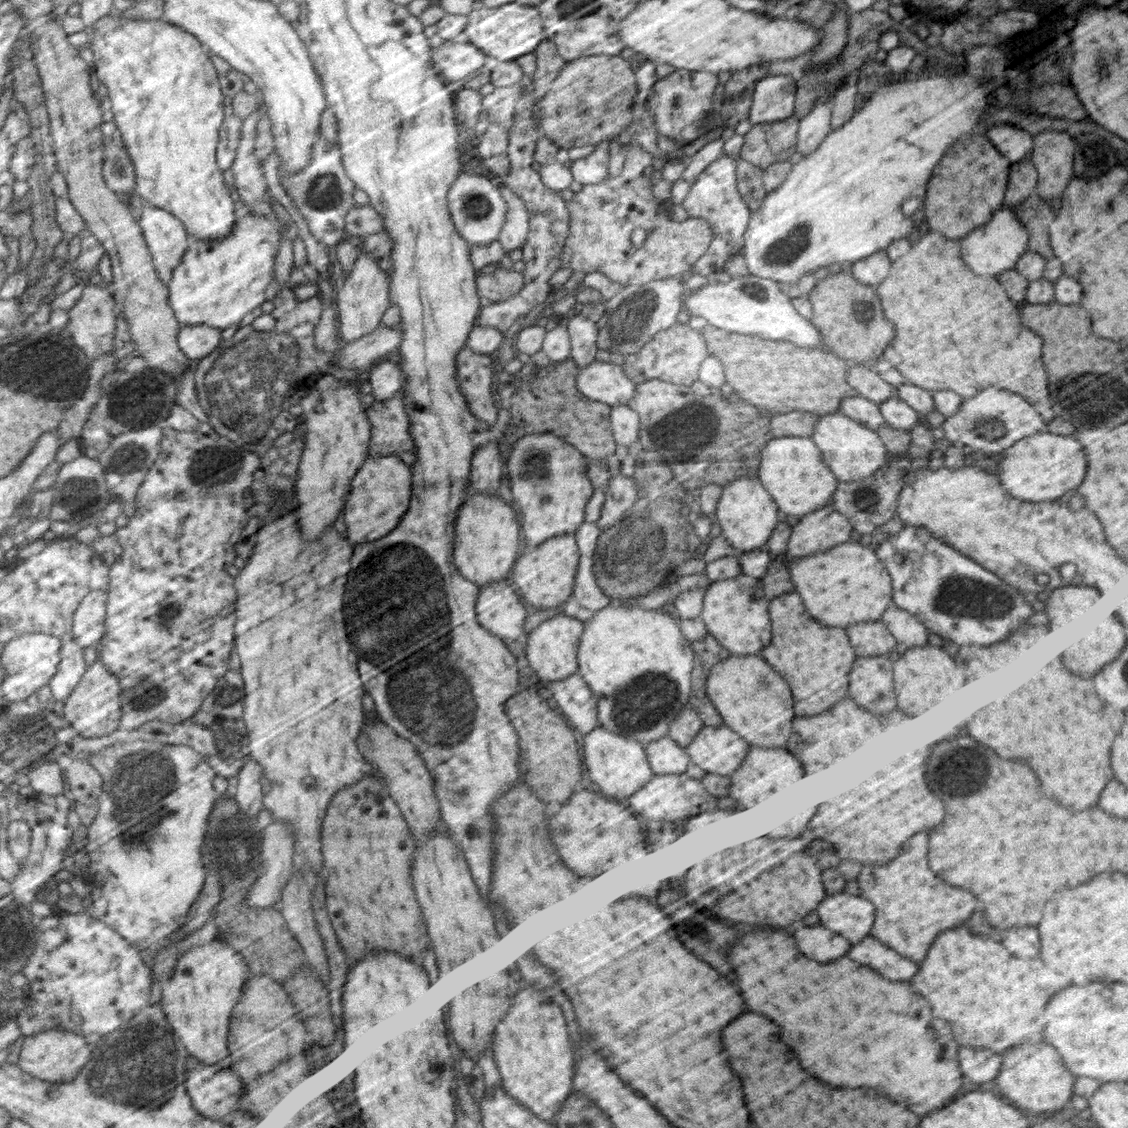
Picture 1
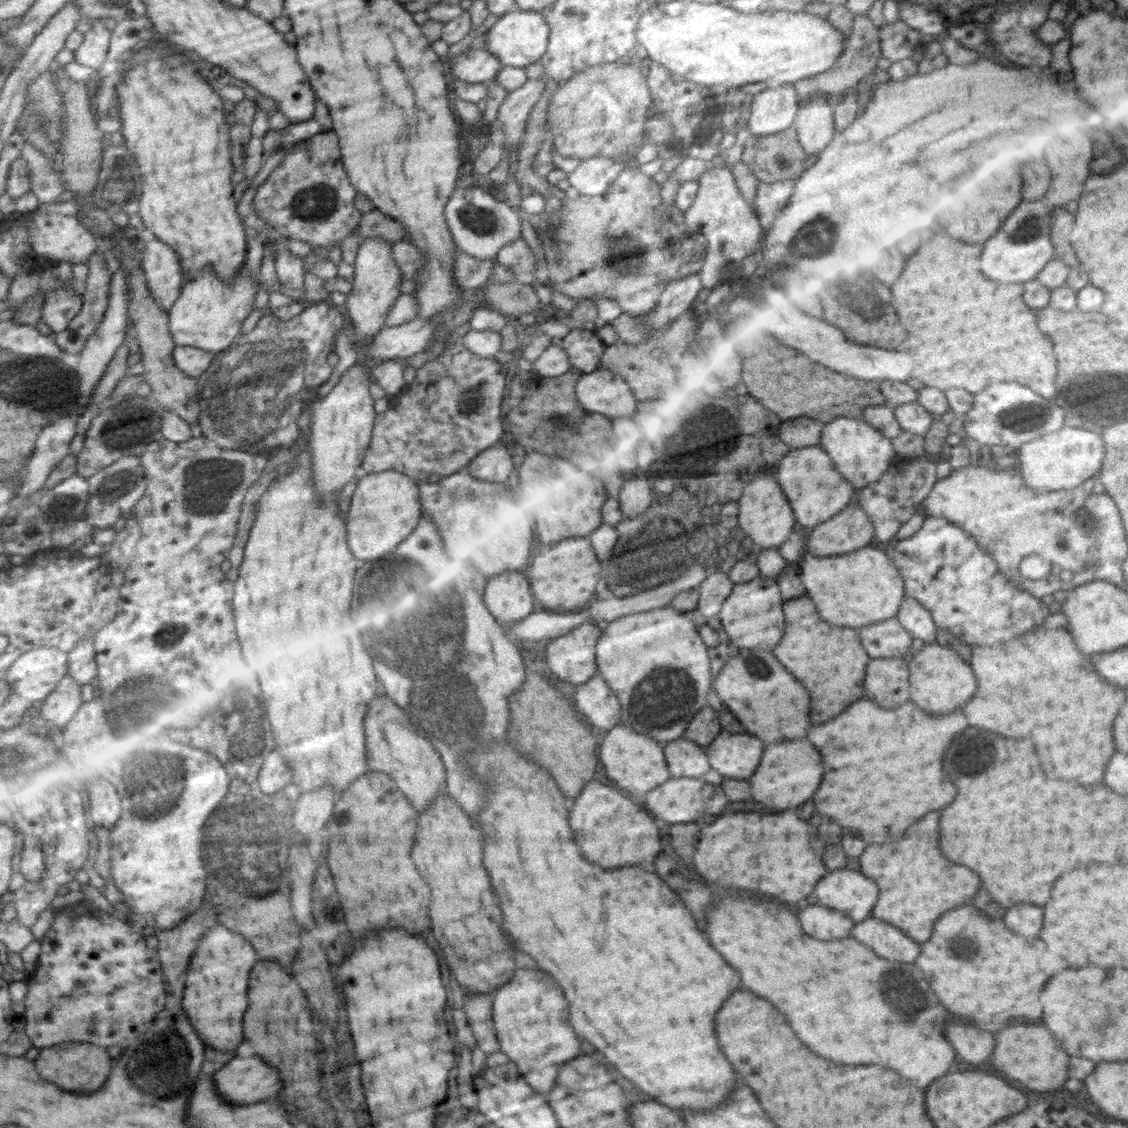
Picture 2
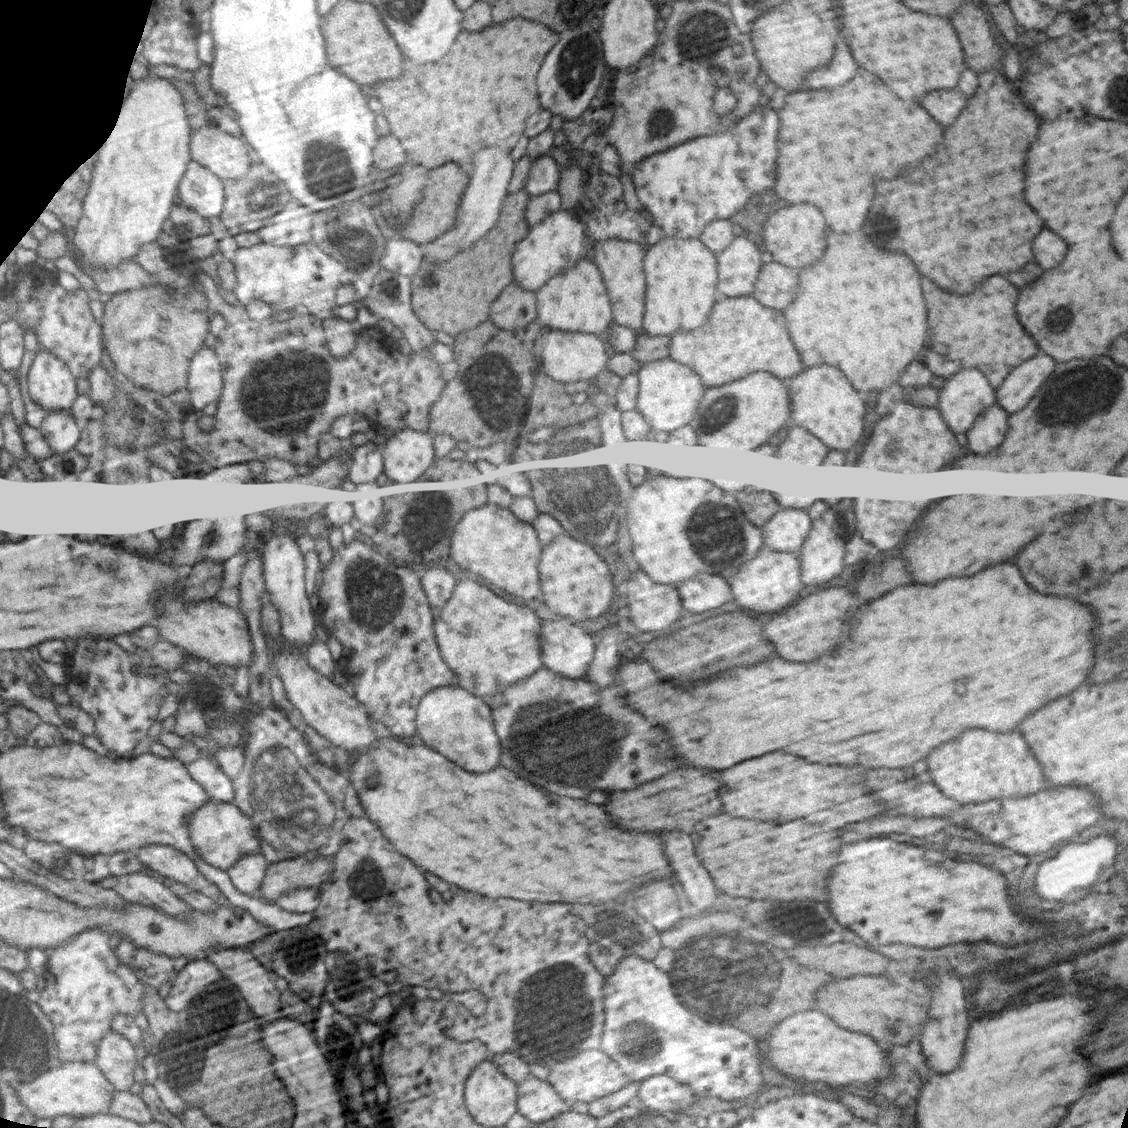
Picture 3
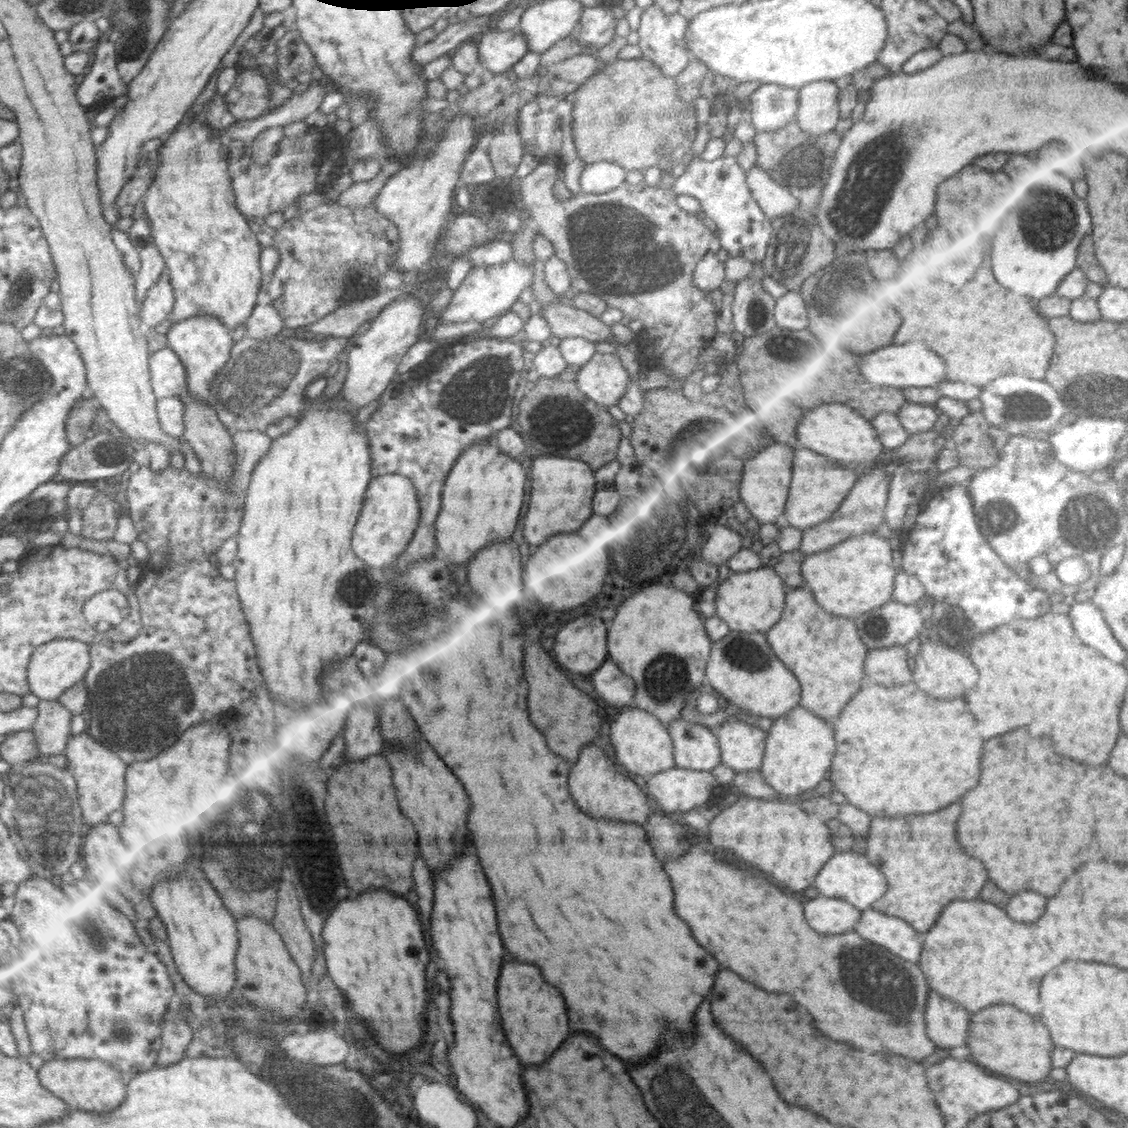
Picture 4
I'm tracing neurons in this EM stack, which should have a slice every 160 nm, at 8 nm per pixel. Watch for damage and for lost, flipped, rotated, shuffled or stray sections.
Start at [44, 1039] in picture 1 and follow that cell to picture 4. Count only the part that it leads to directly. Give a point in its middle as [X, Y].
[85, 1085]

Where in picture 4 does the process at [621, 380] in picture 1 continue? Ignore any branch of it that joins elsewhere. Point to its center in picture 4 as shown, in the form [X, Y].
[603, 379]

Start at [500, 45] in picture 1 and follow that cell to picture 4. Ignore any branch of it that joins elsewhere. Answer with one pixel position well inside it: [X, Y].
[544, 25]

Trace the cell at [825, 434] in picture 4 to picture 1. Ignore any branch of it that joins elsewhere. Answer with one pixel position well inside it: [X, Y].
[852, 452]

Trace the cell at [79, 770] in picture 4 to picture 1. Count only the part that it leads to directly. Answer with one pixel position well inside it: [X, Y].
[96, 711]

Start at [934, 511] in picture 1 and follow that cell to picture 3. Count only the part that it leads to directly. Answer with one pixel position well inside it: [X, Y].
[669, 98]

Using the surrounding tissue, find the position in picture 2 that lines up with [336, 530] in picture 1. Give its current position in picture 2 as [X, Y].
[334, 543]

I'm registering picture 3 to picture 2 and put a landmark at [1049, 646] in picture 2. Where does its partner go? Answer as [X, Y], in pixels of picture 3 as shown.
[804, 123]

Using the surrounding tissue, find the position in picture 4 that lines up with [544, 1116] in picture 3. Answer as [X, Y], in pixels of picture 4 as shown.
[41, 728]

